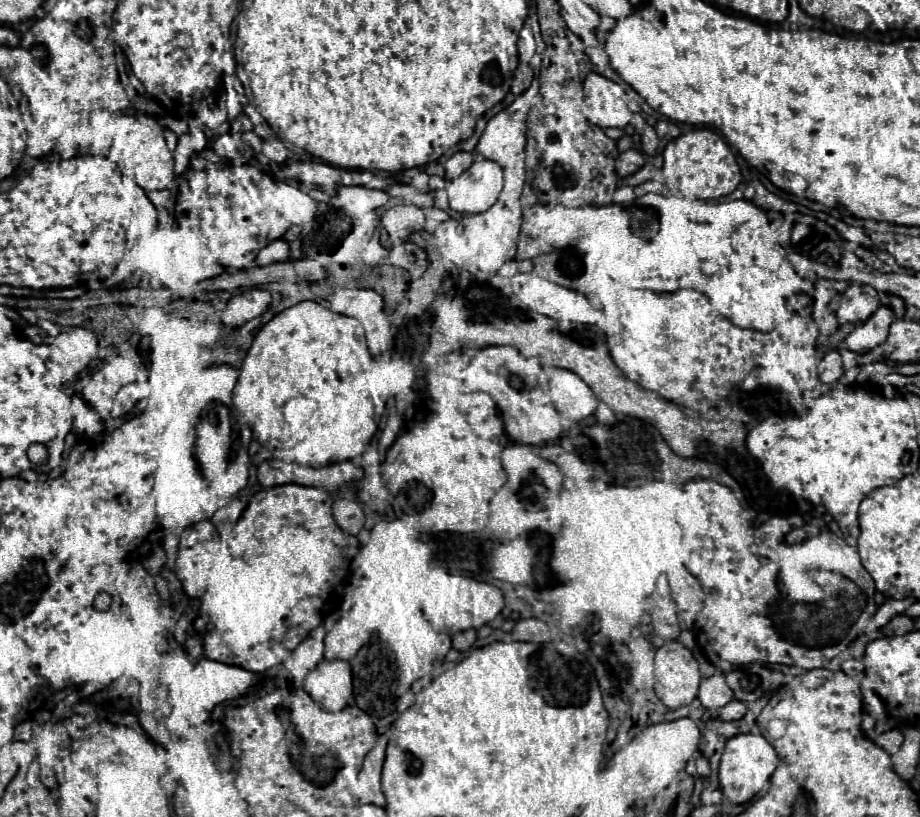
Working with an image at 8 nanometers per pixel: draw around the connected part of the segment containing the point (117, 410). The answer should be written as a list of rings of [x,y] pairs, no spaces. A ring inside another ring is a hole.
[[[134,381],[134,383],[128,383],[128,385],[120,387],[118,393],[116,393],[116,397],[114,397],[112,417],[122,415],[132,403],[136,403],[136,401],[140,401],[140,399],[146,399],[148,395],[150,395],[148,385],[142,383],[142,381]]]

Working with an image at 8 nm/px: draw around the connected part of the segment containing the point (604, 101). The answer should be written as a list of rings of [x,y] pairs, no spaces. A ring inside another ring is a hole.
[[[588,73],[584,79],[584,105],[588,123],[602,129],[624,129],[632,119],[622,87],[610,79],[602,79],[598,73]]]

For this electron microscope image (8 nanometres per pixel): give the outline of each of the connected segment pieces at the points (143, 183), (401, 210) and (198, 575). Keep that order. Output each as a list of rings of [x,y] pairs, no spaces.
[[[146,114],[116,115],[114,117],[114,143],[108,157],[118,165],[122,173],[132,171],[134,181],[144,191],[164,191],[174,177],[174,157],[166,147],[164,128],[158,120]]]
[[[400,203],[400,205],[390,207],[382,215],[380,225],[388,231],[392,243],[396,243],[396,241],[406,239],[408,235],[424,229],[424,211],[422,211],[422,207]]]
[[[202,521],[180,535],[176,573],[186,595],[194,601],[206,591],[212,559],[218,551],[218,531]]]

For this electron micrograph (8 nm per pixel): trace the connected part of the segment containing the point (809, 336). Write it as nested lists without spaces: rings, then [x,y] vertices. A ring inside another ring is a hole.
[[[626,289],[624,295],[620,295],[614,301],[604,303],[604,321],[606,321],[606,337],[608,337],[608,349],[612,361],[622,369],[622,373],[650,389],[662,395],[668,401],[674,401],[682,407],[706,411],[708,407],[714,407],[724,395],[726,385],[734,385],[744,379],[744,375],[756,367],[756,365],[778,365],[782,361],[782,367],[804,367],[806,371],[816,373],[816,361],[814,361],[814,343],[818,337],[818,327],[810,313],[812,297],[802,295],[800,299],[792,299],[792,303],[784,305],[784,311],[776,315],[776,321],[768,333],[760,333],[754,329],[738,329],[730,325],[712,305],[706,297],[694,293],[694,291],[676,291],[670,295],[656,295],[652,291],[634,291]]]

